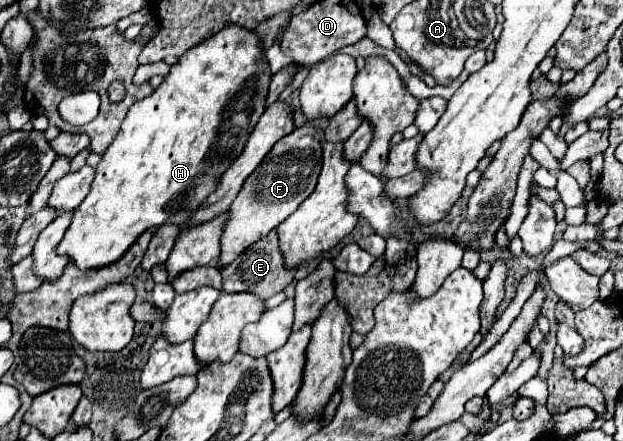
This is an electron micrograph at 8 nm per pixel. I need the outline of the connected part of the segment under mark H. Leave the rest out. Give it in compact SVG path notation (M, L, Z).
M226 24L224 30L180 56L180 62L172 66L170 74L154 94L136 102L128 110L120 132L102 154L92 188L80 208L76 208L56 252L70 256L70 262L80 270L102 268L120 260L120 256L148 228L184 224L184 220L188 220L208 198L232 160L240 156L256 120L264 112L272 72L268 62L262 62L260 56L264 56L260 38L252 30L236 24Z

